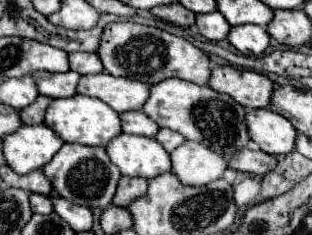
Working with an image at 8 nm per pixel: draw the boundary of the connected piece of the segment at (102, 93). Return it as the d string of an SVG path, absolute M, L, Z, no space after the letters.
M108 73L86 75L80 79L76 93L96 97L110 105L116 113L142 109L148 93L148 85L130 81L128 77L110 77Z

